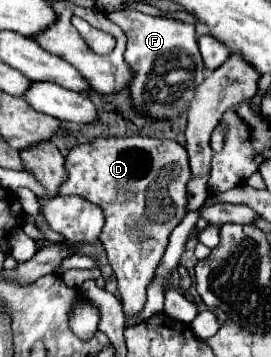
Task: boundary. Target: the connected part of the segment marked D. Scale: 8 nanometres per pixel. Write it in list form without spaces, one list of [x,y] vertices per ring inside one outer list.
[[[111,137],[77,145],[65,159],[69,179],[61,195],[79,195],[97,203],[105,213],[99,241],[107,249],[109,263],[117,275],[127,317],[137,315],[145,305],[147,285],[165,253],[171,231],[187,215],[189,159],[183,145],[151,137]]]

